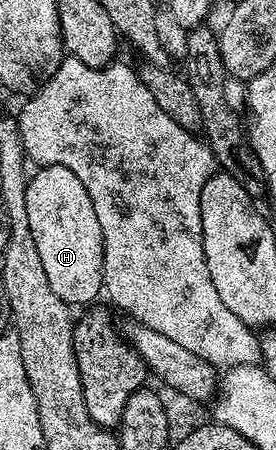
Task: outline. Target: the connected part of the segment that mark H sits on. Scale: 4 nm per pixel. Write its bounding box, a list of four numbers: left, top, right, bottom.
[25,165,104,308]

